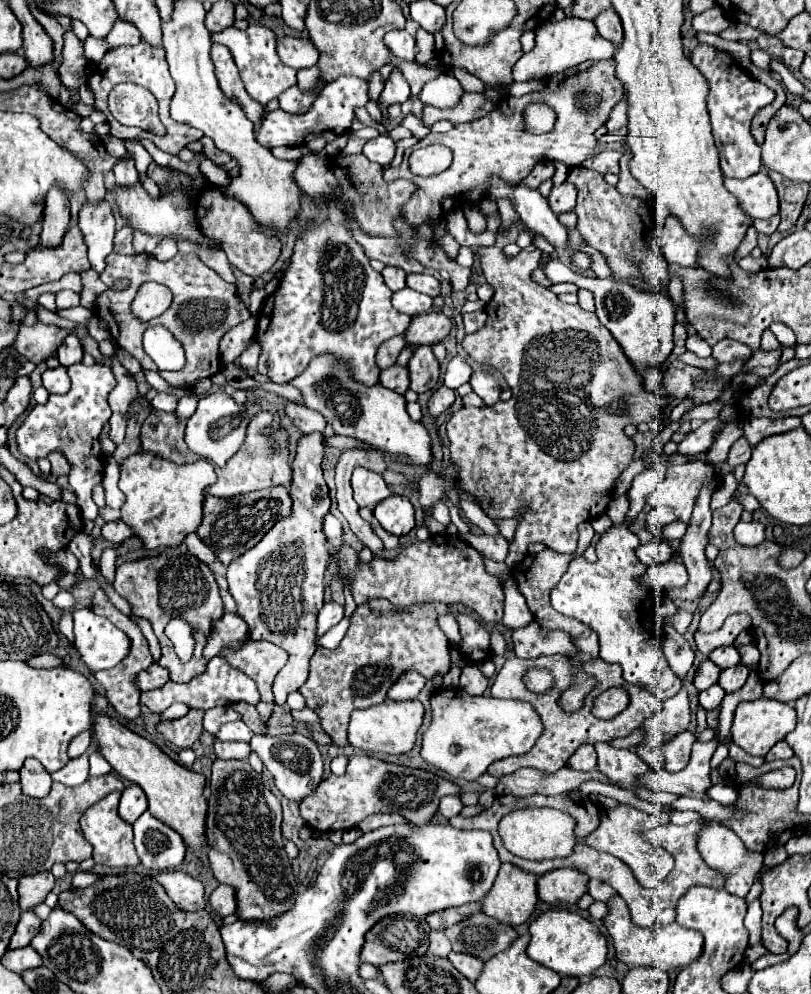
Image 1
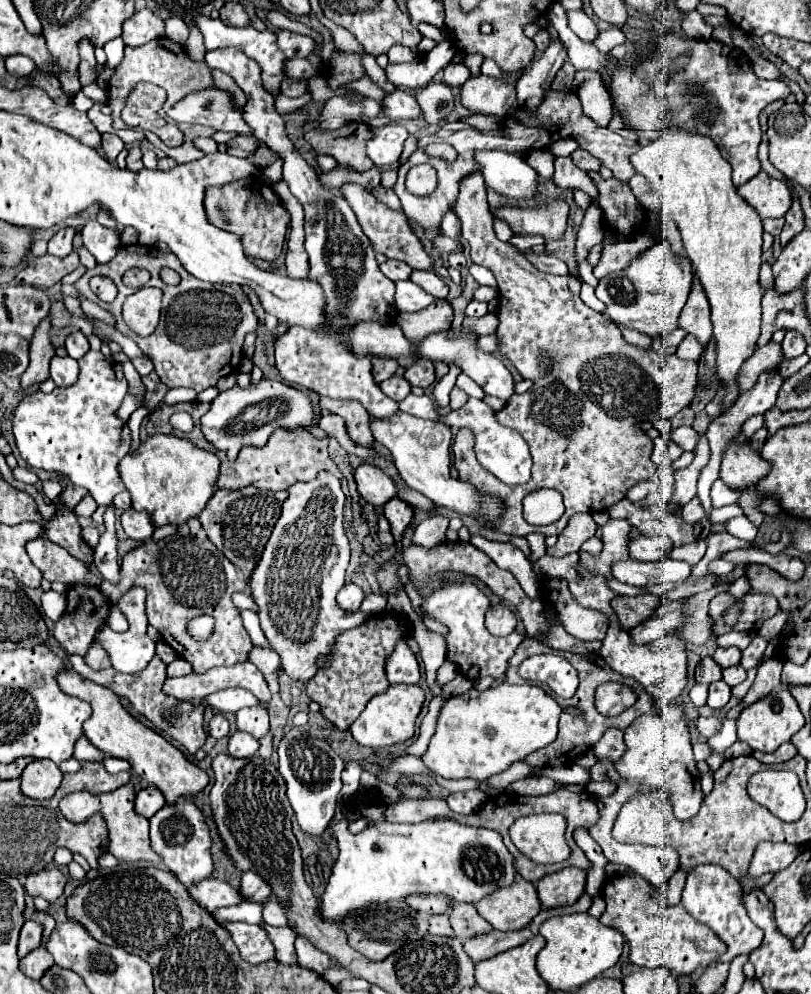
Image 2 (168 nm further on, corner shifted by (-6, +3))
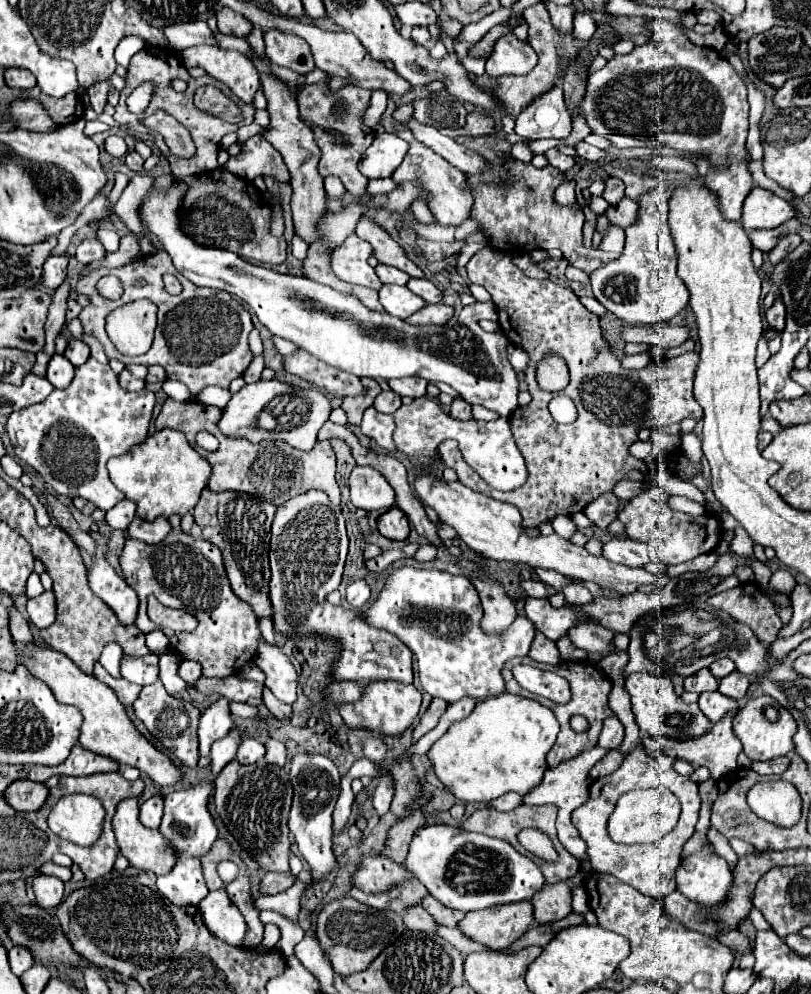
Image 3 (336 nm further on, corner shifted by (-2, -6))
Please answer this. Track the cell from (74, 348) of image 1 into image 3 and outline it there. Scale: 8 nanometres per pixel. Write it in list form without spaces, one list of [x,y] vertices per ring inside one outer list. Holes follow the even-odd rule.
[[[69,340],[67,348],[65,348],[65,358],[73,364],[73,366],[81,366],[87,362],[89,358],[89,346],[81,340]]]

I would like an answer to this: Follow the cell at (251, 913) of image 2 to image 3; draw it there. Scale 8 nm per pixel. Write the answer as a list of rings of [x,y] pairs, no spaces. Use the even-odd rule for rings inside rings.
[[[267,910],[259,914],[259,920],[261,920],[263,924],[273,922],[273,924],[279,926],[281,938],[279,938],[279,942],[275,944],[275,950],[281,952],[285,958],[293,956],[293,954],[295,954],[295,946],[297,946],[297,944],[303,940],[303,936],[305,936],[303,930],[299,928],[299,924],[293,924],[293,922],[289,922],[287,918],[283,918],[283,916],[275,914],[275,912],[267,912]]]

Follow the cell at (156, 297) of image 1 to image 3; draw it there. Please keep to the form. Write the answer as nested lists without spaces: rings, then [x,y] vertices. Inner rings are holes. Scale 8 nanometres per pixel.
[[[135,300],[115,308],[107,316],[107,334],[121,354],[137,356],[151,348],[157,326],[157,306],[149,300]]]

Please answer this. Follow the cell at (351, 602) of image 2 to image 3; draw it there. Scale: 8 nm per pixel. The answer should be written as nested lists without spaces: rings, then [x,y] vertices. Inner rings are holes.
[[[357,580],[347,586],[347,602],[353,608],[363,608],[369,600],[369,586],[365,580]]]

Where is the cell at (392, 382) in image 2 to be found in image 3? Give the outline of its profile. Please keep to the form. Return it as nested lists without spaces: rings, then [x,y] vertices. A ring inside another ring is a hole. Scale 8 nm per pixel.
[[[387,390],[387,392],[381,392],[377,398],[375,398],[375,404],[373,404],[379,412],[385,412],[385,414],[393,414],[401,408],[401,398],[393,392],[393,390]]]

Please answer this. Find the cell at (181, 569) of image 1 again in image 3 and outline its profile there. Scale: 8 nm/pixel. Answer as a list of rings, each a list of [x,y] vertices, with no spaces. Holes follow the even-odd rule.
[[[171,532],[155,546],[133,542],[127,538],[121,554],[121,570],[125,582],[139,596],[137,626],[141,632],[151,632],[151,620],[147,616],[147,596],[155,596],[163,606],[179,608],[197,618],[197,628],[191,632],[165,632],[173,654],[181,660],[195,660],[203,666],[203,676],[229,676],[237,674],[257,650],[257,616],[247,602],[241,602],[229,586],[225,574],[221,550],[207,542],[195,540],[183,532]]]

